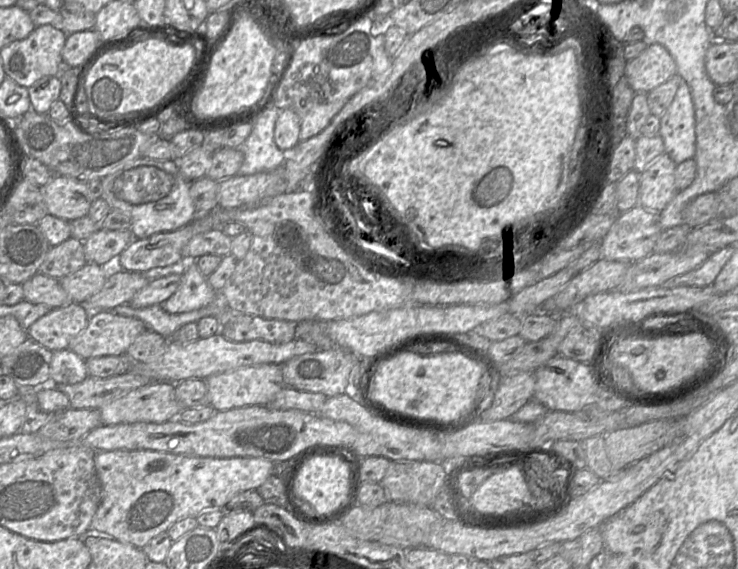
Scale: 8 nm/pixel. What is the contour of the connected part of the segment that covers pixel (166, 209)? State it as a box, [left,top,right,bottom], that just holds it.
[101,157,196,239]

